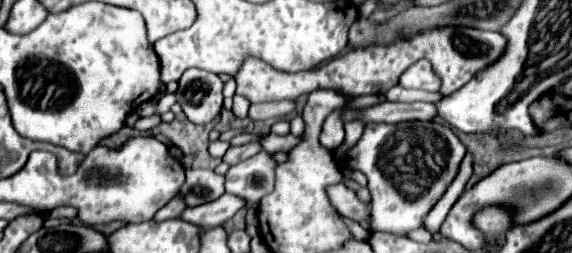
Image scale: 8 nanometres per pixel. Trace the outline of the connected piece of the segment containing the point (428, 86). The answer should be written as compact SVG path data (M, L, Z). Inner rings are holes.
M419 60L401 74L399 86L437 92L439 90L439 78L435 76L435 72L431 72L431 64L427 64L427 60Z

